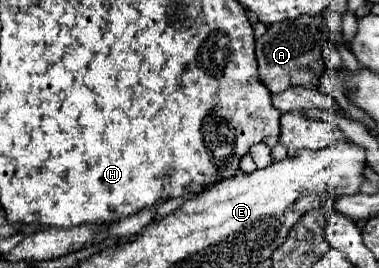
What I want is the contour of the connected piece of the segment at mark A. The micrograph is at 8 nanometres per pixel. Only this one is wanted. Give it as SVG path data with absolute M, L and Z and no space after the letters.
M299 16L295 20L271 24L267 32L255 42L259 74L267 84L269 92L283 92L291 86L315 88L323 74L323 46L329 40L329 28L325 18L319 16Z

